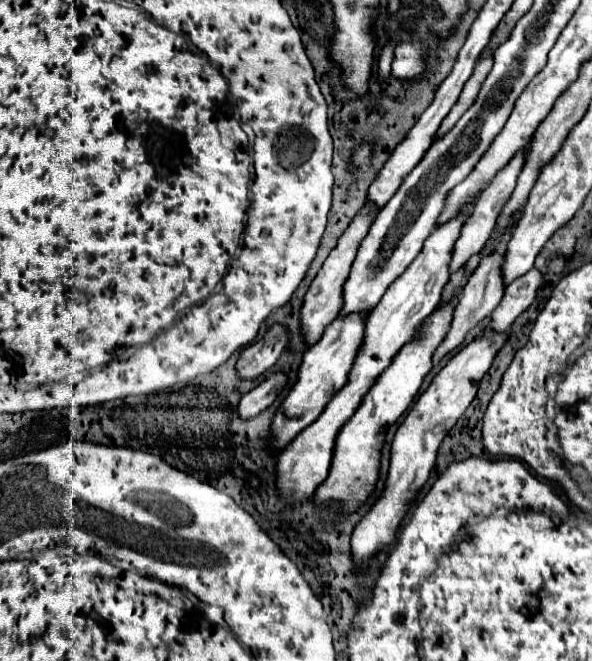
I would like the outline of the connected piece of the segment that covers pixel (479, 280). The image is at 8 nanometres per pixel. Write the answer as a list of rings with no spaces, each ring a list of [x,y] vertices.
[[[519,209],[515,211],[515,223],[511,223],[511,227],[507,229],[507,233],[503,233],[503,239],[499,239],[499,247],[495,247],[495,255],[487,255],[487,259],[483,259],[483,263],[479,263],[479,267],[473,271],[467,287],[463,287],[463,295],[459,299],[459,305],[455,309],[455,315],[453,315],[453,325],[451,325],[451,331],[447,333],[447,337],[443,339],[443,343],[437,347],[435,355],[433,355],[433,363],[439,363],[449,351],[453,351],[455,347],[459,347],[465,339],[465,335],[481,321],[485,319],[501,301],[503,293],[505,293],[505,283],[503,283],[503,273],[499,273],[499,267],[503,267],[503,251],[507,251],[507,243],[511,241],[511,235],[513,235],[513,229],[515,225],[519,223],[519,219],[523,217],[523,211],[525,209]]]

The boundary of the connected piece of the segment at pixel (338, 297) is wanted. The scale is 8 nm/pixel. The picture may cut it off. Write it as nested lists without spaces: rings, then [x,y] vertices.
[[[361,209],[355,215],[355,219],[351,221],[351,225],[345,229],[345,233],[339,237],[337,247],[329,253],[329,257],[325,259],[317,277],[313,279],[313,283],[305,295],[303,309],[301,309],[301,329],[303,329],[305,341],[309,345],[317,343],[321,339],[325,327],[339,315],[339,307],[343,307],[343,283],[347,281],[347,275],[351,273],[351,263],[355,261],[355,251],[359,251],[359,243],[363,241],[363,235],[367,235],[373,221],[375,219],[371,219],[371,215],[363,215],[363,209]]]

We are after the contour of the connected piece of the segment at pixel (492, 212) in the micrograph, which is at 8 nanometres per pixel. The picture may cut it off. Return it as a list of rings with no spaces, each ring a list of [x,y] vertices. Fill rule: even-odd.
[[[527,147],[519,155],[515,155],[515,159],[511,163],[507,163],[507,167],[503,167],[503,171],[499,171],[499,175],[495,175],[495,179],[487,185],[483,195],[477,197],[473,215],[463,225],[461,235],[455,243],[455,251],[453,251],[453,259],[451,259],[451,271],[457,271],[459,267],[463,267],[467,263],[467,259],[471,259],[471,255],[477,255],[483,249],[483,243],[487,243],[487,239],[491,237],[491,231],[495,231],[499,211],[503,211],[503,207],[507,205],[507,199],[511,197],[511,191],[515,189],[515,179],[519,175],[519,171],[523,169],[523,155],[525,153],[527,153]]]

